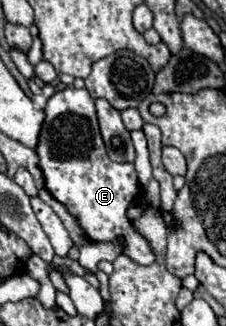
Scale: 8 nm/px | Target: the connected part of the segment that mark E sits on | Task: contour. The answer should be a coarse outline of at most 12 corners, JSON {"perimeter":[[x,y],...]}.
{"perimeter":[[58,90],[36,154],[88,240],[156,260],[126,216],[134,164],[106,154],[94,98]]}

